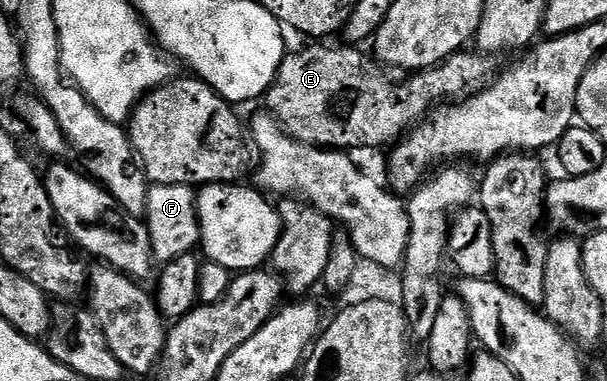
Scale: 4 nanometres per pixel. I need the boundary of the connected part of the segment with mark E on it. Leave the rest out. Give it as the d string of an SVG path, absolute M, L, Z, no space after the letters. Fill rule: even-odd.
M325 43L315 44L315 48L287 55L266 92L264 105L293 140L327 150L393 146L432 110L485 90L499 71L493 55L463 50L433 68L411 71L407 80L397 84L385 67L369 64L357 47L325 48Z

